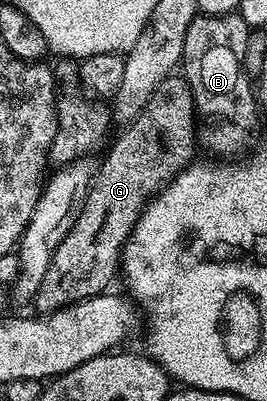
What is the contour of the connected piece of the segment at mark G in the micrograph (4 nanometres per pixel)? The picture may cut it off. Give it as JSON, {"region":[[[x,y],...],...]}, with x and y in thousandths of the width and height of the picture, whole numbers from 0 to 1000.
{"region":[[[685,187],[625,190],[562,234],[547,264],[532,264],[506,289],[491,292],[479,322],[416,352],[401,372],[404,392],[378,404],[375,419],[356,421],[345,454],[330,464],[330,481],[315,506],[300,514],[300,531],[262,564],[247,594],[202,623],[202,643],[172,673],[172,693],[157,693],[150,721],[135,728],[127,756],[135,778],[176,783],[240,766],[247,758],[288,758],[300,748],[330,748],[341,738],[367,738],[408,726],[419,696],[457,668],[464,608],[487,594],[517,544],[551,519],[558,504],[663,439],[678,424],[723,406],[742,369],[742,292],[734,257],[719,242],[719,217]]]}

